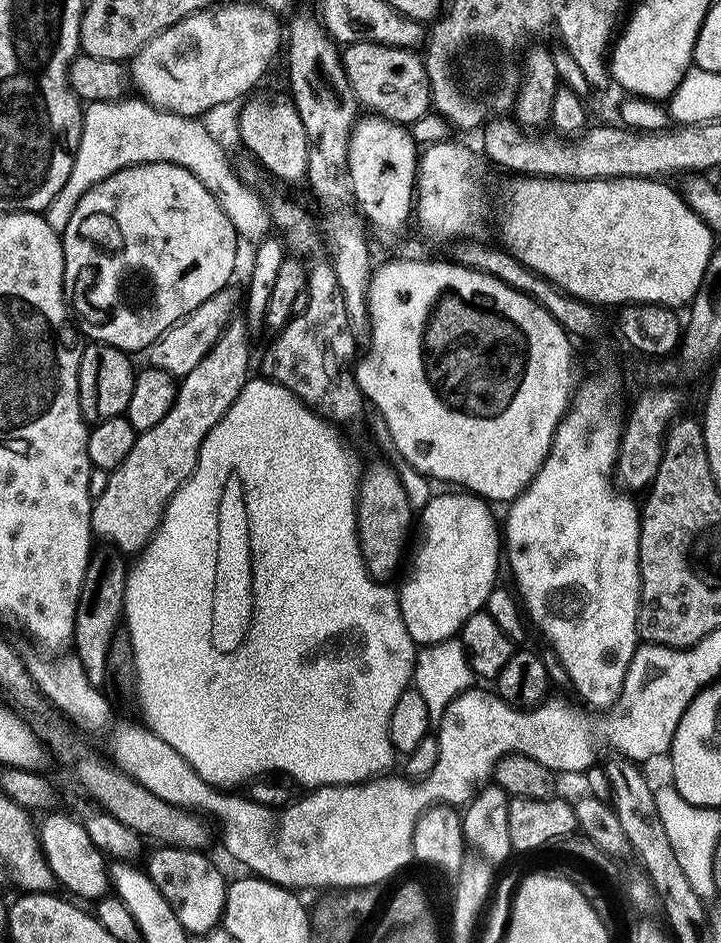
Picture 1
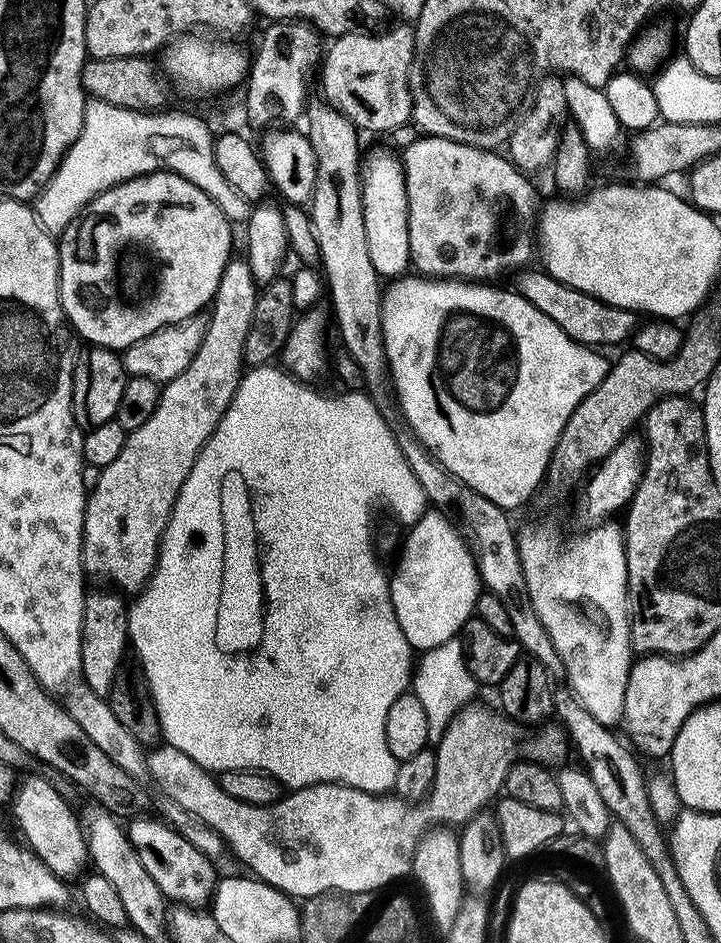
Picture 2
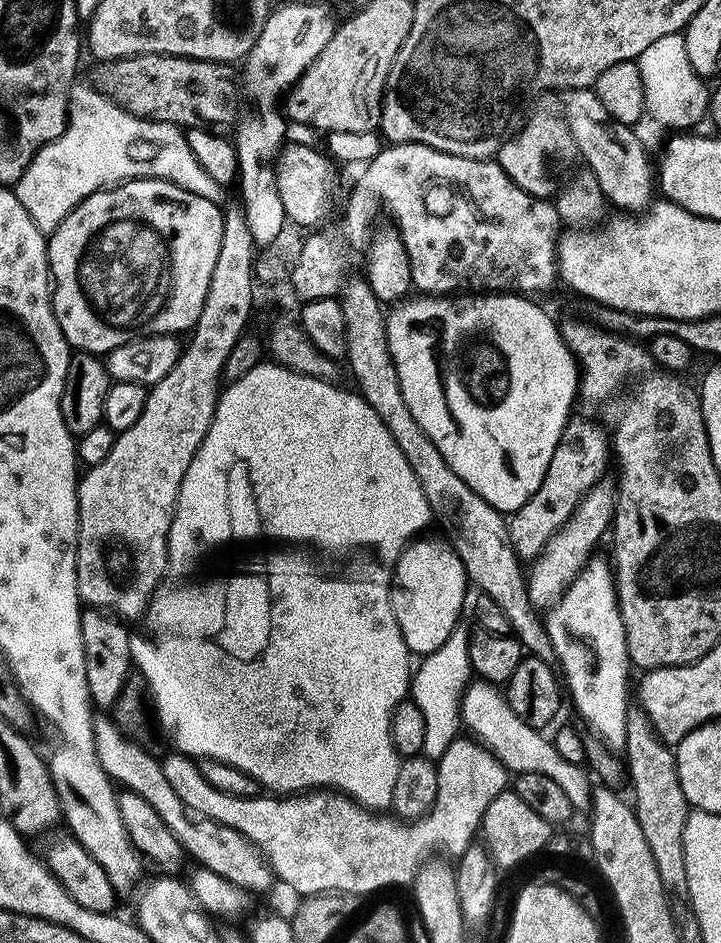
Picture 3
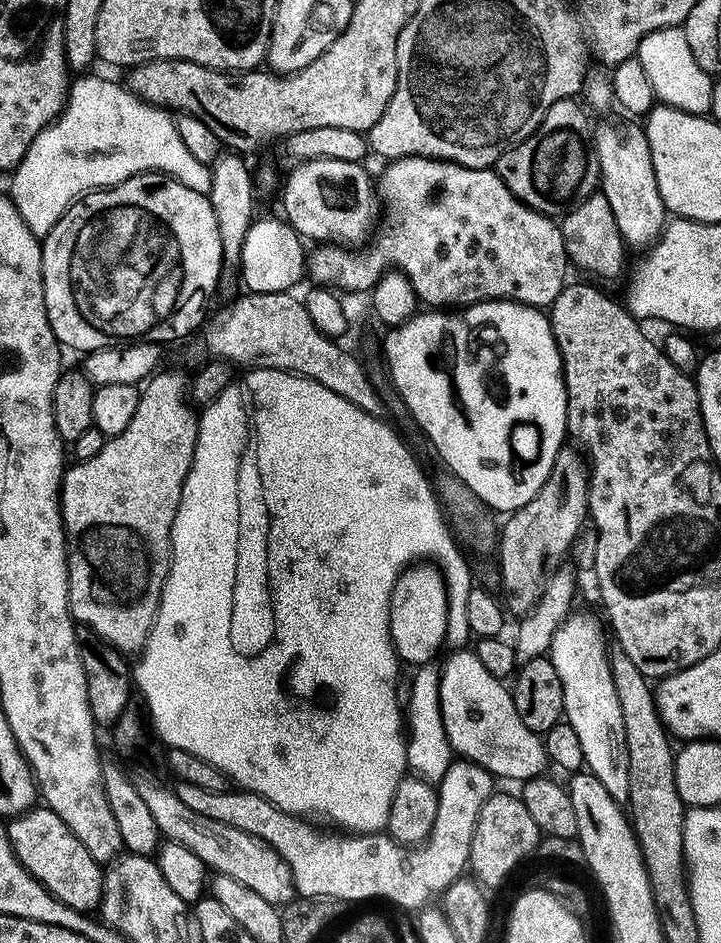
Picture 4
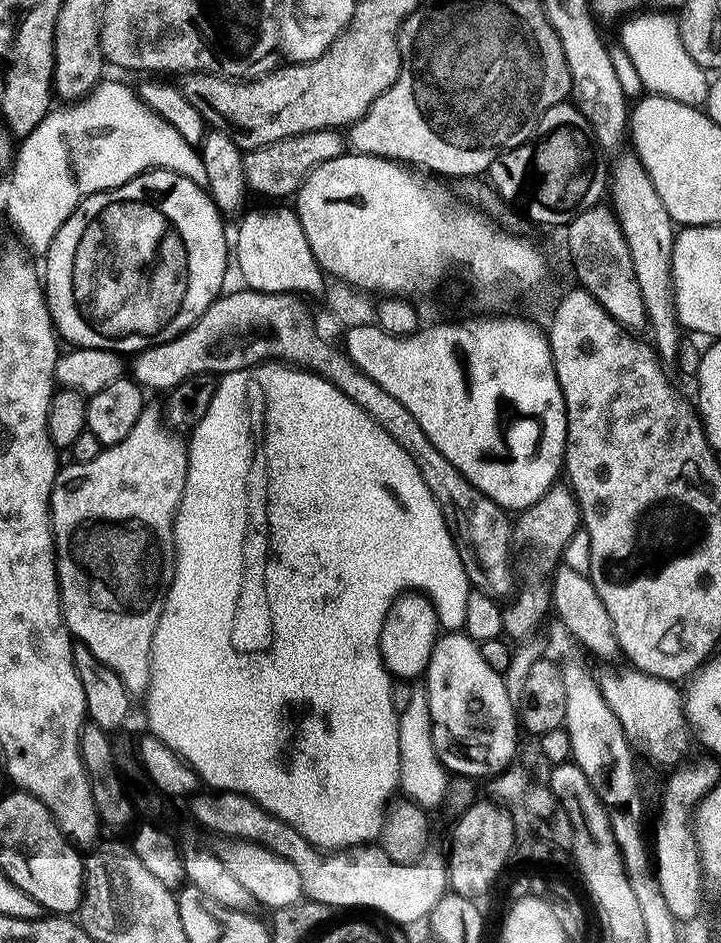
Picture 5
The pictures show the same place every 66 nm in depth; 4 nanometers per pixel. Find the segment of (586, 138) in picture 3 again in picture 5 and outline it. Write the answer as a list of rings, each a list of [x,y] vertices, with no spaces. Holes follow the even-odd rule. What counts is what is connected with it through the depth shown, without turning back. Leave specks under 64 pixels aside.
[[[628,154],[628,156],[617,155],[613,162],[612,168],[610,164],[610,200],[612,196],[611,205],[614,207],[614,215],[620,223],[620,229],[622,234],[626,238],[626,246],[630,246],[630,259],[634,262],[634,274],[638,278],[638,286],[640,287],[640,293],[642,294],[642,302],[644,303],[644,309],[648,315],[647,327],[652,328],[652,340],[650,339],[651,347],[654,349],[657,356],[661,361],[672,362],[675,361],[678,354],[678,346],[682,339],[682,325],[679,318],[676,316],[676,305],[672,299],[672,241],[674,239],[674,221],[670,218],[670,214],[666,214],[666,206],[662,206],[662,200],[658,198],[658,192],[654,190],[654,184],[650,182],[650,178],[646,174],[646,170],[642,166],[642,162],[634,154]]]

